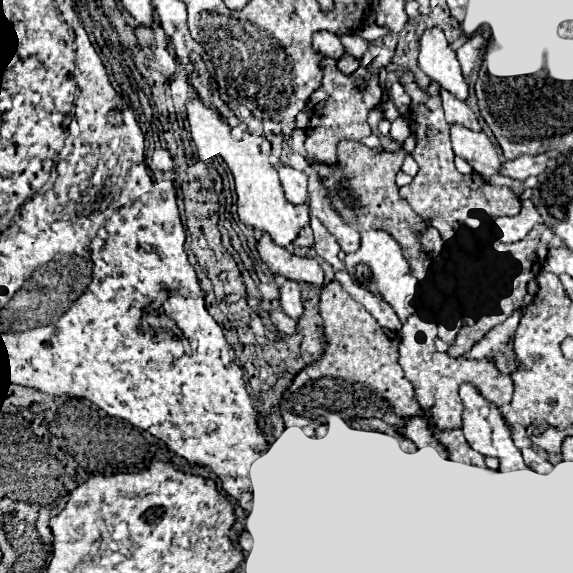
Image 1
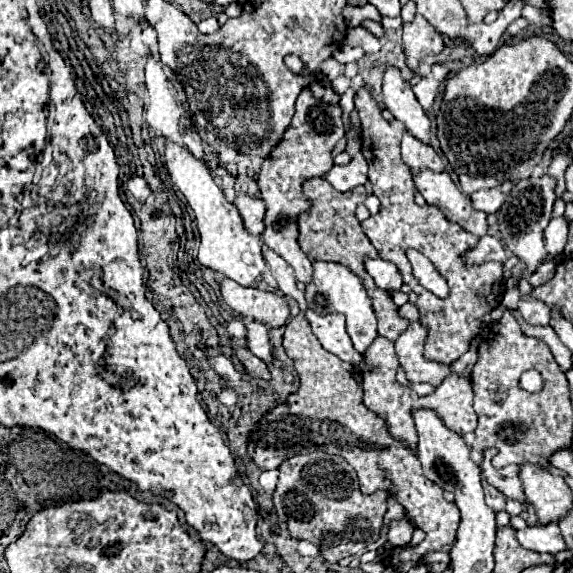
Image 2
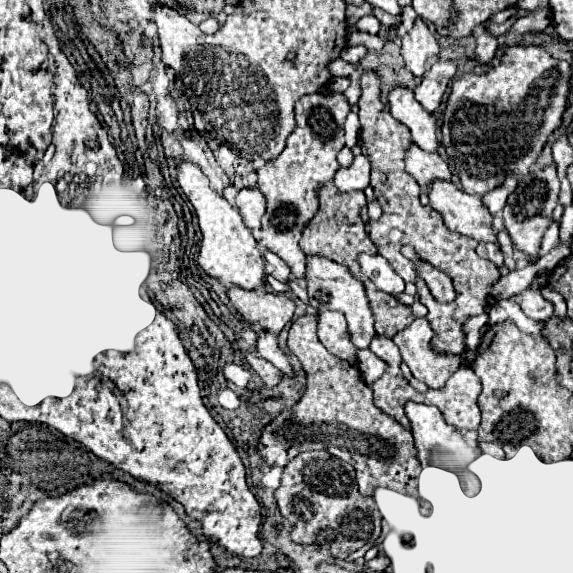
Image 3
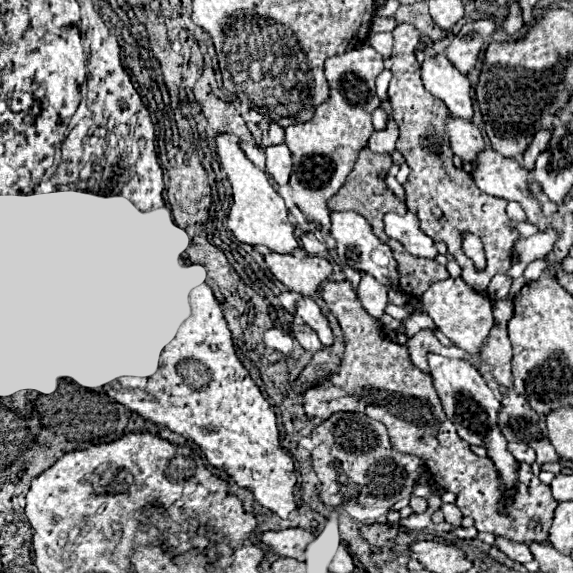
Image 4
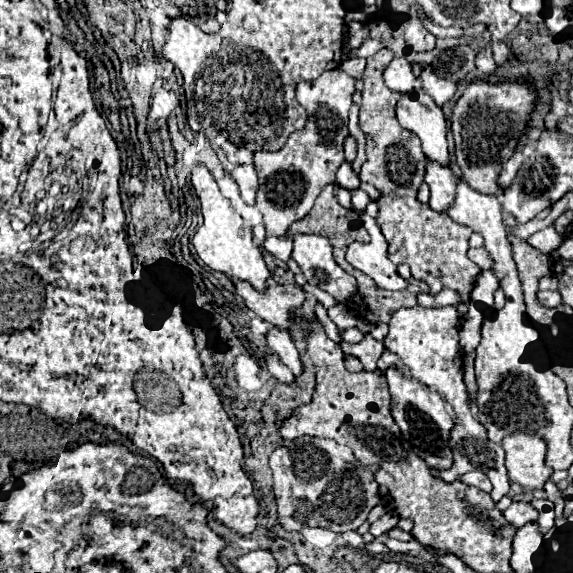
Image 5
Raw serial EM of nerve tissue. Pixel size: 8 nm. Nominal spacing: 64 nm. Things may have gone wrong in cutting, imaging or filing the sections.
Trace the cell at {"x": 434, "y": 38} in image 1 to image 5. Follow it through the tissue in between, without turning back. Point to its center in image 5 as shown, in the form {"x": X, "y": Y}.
{"x": 416, "y": 111}

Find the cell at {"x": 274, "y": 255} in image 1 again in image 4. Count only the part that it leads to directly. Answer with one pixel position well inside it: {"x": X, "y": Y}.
{"x": 302, "y": 275}

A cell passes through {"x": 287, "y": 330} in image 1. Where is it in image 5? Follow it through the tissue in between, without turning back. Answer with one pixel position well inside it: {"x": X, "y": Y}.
{"x": 285, "y": 375}

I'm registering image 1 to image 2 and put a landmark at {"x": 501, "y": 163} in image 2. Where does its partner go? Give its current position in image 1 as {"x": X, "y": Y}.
{"x": 544, "y": 130}

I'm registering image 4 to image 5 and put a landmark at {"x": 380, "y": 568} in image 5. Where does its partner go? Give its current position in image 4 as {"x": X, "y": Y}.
{"x": 426, "y": 540}

